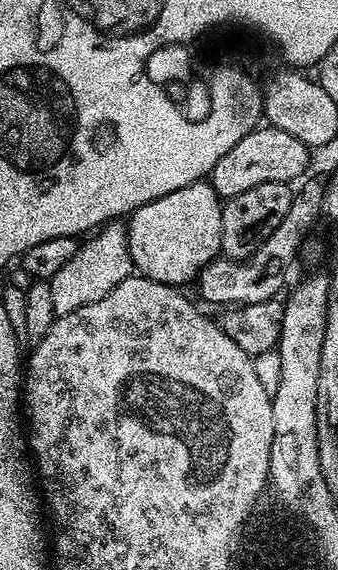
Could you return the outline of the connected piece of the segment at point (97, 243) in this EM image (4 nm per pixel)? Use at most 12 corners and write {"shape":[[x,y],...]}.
{"shape":[[108,223],[49,278],[56,314],[132,276],[126,224]]}

